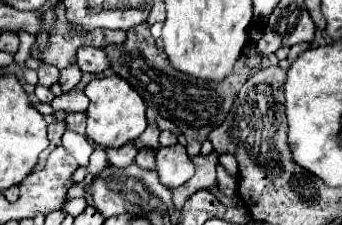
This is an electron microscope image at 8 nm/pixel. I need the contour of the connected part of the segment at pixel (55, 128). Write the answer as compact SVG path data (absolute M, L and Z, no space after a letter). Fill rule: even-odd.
M51 123L49 127L47 127L47 131L49 131L49 141L51 141L51 145L41 153L41 157L39 157L39 161L37 161L37 165L35 165L35 169L33 171L37 171L37 169L41 169L43 165L45 165L45 159L47 159L47 155L55 149L55 147L59 147L61 145L61 135L65 133L65 127L61 125L61 123Z

